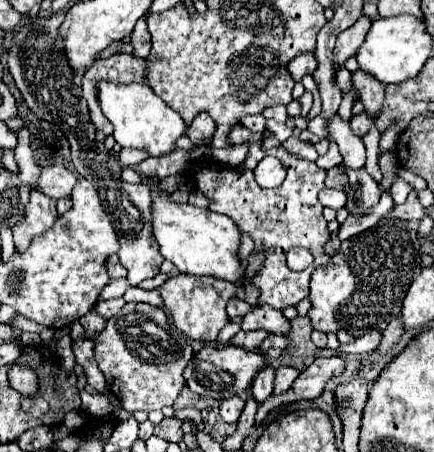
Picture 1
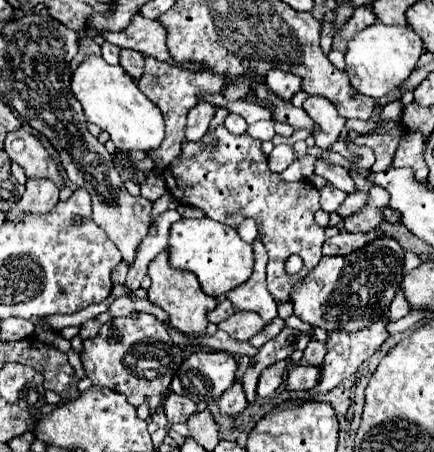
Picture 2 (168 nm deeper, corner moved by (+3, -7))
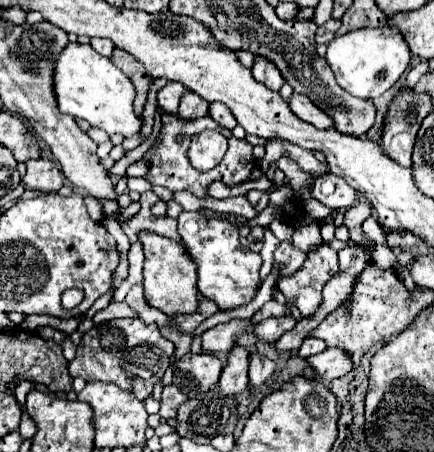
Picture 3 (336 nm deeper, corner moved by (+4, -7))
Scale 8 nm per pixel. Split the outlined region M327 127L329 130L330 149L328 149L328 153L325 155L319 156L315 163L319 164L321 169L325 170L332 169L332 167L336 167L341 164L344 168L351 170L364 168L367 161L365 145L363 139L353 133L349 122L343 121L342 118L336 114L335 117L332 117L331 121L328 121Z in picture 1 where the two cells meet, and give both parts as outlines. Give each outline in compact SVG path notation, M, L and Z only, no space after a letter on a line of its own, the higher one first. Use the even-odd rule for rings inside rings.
M338 114L328 121L329 138L333 138L340 151L343 167L351 170L364 168L367 152L363 139L356 136L350 128L349 122L343 121Z
M330 138L329 141L330 149L328 149L328 153L319 156L318 160L315 161L316 164L319 164L321 166L321 169L325 170L332 169L332 167L343 164L343 160L341 160L340 151L337 147L336 142L334 142L333 138Z

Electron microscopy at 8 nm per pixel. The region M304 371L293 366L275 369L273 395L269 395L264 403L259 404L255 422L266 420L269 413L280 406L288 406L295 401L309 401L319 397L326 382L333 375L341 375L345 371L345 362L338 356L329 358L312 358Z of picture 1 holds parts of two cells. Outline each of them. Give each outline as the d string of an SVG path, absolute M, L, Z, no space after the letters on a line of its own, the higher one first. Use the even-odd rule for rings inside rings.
M338 356L329 358L312 358L306 369L298 374L298 378L292 383L291 389L280 395L269 395L264 403L259 404L255 422L260 423L266 420L269 413L280 406L288 406L295 401L309 401L319 397L326 382L333 375L341 375L345 371L345 362Z
M283 366L275 369L273 395L280 395L291 389L292 383L298 378L300 370L293 366Z

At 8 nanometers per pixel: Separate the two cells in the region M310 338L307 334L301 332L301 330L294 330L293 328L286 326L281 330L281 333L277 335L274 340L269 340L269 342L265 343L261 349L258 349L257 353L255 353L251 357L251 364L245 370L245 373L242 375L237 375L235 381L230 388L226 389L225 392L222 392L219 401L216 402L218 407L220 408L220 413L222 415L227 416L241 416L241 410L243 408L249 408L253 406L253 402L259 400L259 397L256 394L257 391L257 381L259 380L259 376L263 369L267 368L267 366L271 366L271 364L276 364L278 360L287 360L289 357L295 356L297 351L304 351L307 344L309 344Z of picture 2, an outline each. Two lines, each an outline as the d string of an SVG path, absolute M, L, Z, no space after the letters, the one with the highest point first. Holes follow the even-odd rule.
M285 325L274 340L269 340L261 349L258 349L257 353L251 357L251 364L245 373L240 375L249 407L253 406L253 402L259 400L256 391L262 370L271 364L276 364L278 360L293 358L297 351L304 351L309 342L310 338L307 334Z
M237 375L230 388L222 392L219 401L216 402L220 413L227 416L241 416L243 408L249 408L245 391L242 385L241 376Z

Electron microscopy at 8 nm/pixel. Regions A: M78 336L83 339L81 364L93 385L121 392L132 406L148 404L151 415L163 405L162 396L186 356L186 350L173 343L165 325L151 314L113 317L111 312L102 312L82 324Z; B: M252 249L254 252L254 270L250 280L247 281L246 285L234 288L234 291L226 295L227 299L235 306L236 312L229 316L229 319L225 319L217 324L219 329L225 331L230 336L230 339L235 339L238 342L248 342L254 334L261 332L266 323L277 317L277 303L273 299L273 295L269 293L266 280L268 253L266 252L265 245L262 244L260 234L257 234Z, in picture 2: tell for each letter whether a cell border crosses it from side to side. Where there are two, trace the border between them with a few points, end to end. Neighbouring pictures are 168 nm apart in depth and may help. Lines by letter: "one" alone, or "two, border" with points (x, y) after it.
A: two, border (113, 317), (105, 321), (93, 336), (83, 339)
B: two, border (236, 311), (254, 311), (265, 323)

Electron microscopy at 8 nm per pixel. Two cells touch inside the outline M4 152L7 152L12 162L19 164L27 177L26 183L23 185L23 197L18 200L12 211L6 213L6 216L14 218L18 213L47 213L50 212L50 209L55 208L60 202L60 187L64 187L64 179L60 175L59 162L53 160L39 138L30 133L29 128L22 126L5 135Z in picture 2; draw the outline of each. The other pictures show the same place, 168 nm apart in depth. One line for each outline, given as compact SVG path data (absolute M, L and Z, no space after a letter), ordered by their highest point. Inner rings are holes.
M22 126L5 135L4 152L7 152L12 162L19 164L26 177L49 177L59 187L64 187L59 162L53 160L29 128Z
M27 177L23 188L23 197L6 213L8 218L18 213L47 213L60 202L60 187L49 177Z

